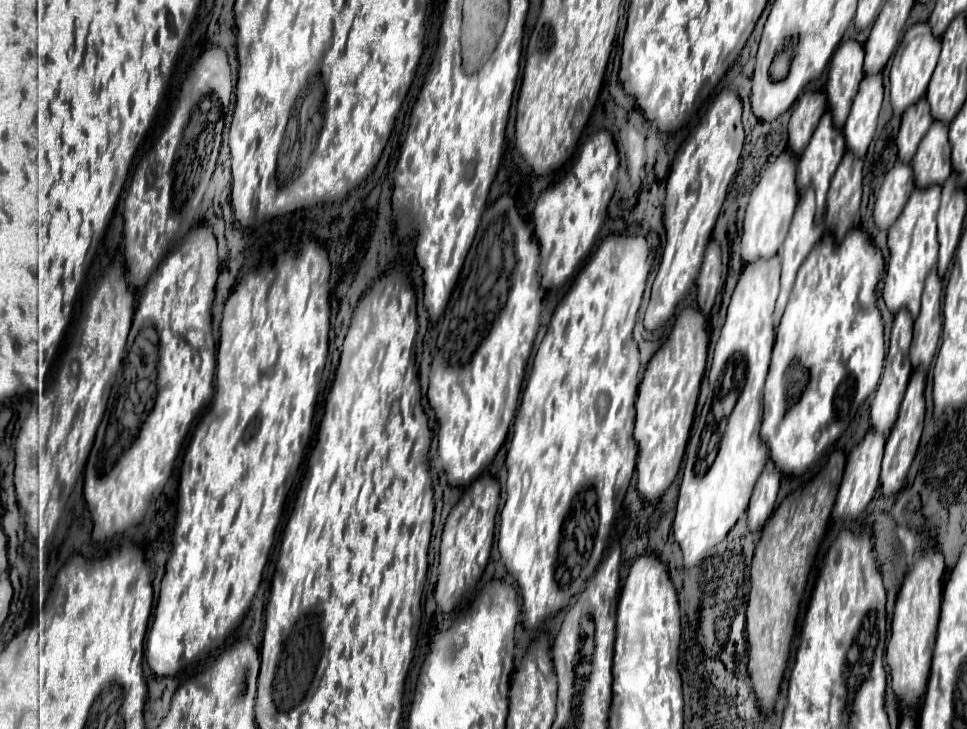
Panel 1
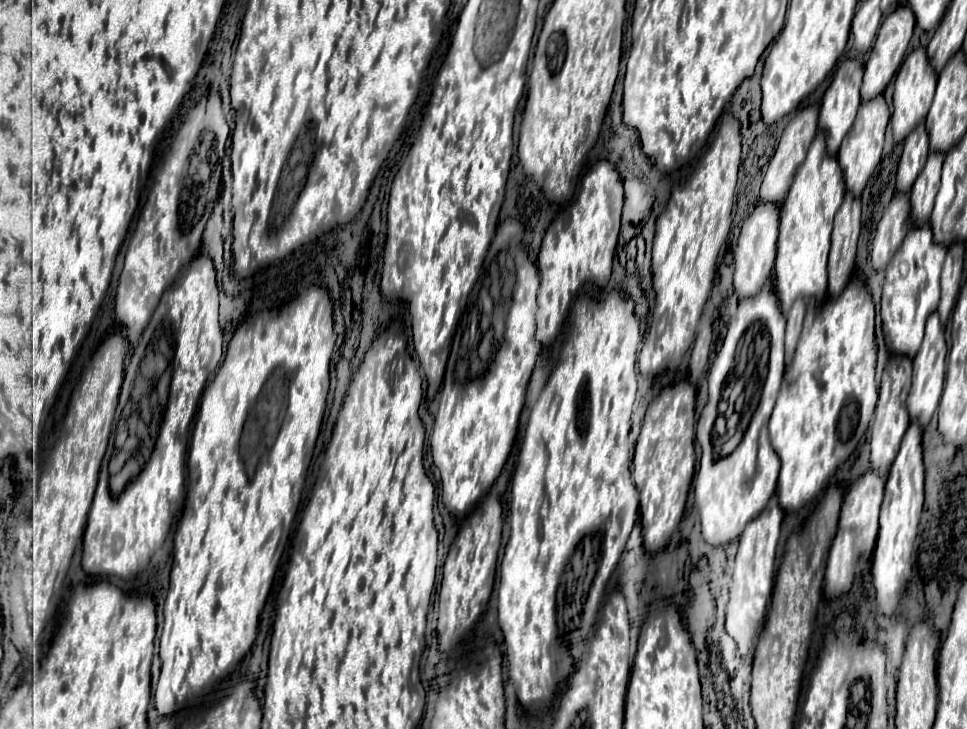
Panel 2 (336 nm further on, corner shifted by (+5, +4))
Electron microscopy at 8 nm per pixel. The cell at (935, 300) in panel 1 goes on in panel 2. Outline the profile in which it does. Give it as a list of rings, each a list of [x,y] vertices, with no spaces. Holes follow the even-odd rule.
[[[933,313],[927,321],[925,339],[921,343],[921,349],[913,359],[913,385],[911,385],[911,391],[909,391],[909,397],[907,397],[907,409],[909,409],[911,421],[917,421],[923,429],[933,419],[933,413],[937,411],[937,405],[939,405],[939,399],[941,399],[941,393],[943,393],[945,357],[947,357],[947,345],[945,345],[943,327],[939,323],[939,315]]]

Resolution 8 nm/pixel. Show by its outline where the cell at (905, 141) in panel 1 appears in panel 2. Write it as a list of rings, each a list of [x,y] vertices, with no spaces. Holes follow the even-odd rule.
[[[919,123],[919,127],[903,143],[903,157],[897,169],[897,191],[899,193],[911,191],[919,171],[925,167],[927,155],[929,155],[929,135],[925,129],[925,123]]]

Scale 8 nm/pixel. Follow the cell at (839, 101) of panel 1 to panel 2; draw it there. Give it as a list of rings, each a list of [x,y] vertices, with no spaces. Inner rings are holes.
[[[847,59],[839,65],[839,69],[833,75],[831,85],[827,87],[821,103],[821,113],[819,113],[819,129],[827,133],[827,153],[833,157],[839,151],[841,141],[845,139],[847,131],[851,129],[851,123],[855,121],[861,97],[859,97],[859,87],[861,87],[861,77],[863,77],[863,67],[857,65],[857,61]]]

